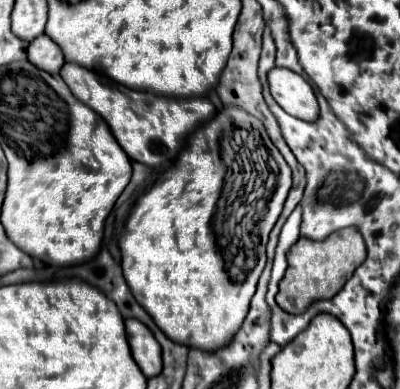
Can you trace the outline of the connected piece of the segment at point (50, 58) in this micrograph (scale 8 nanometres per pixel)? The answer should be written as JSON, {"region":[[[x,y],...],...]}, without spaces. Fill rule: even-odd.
{"region":[[[40,35],[30,43],[28,61],[32,61],[32,65],[36,65],[38,69],[44,69],[46,73],[52,73],[52,75],[58,75],[62,65],[66,63],[60,47],[48,35]]]}

